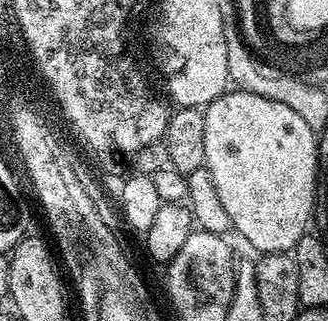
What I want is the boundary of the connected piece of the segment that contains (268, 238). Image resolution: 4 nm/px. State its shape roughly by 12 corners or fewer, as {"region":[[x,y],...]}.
{"region":[[204,106],[204,169],[258,254],[310,232],[279,123]]}

